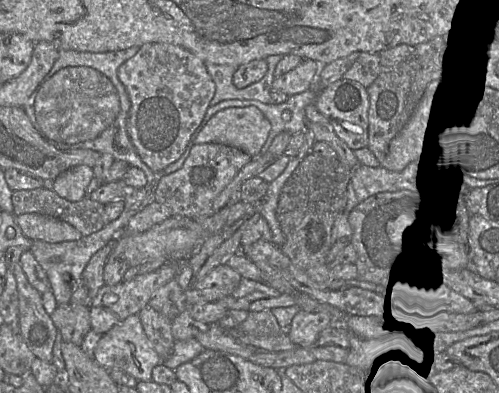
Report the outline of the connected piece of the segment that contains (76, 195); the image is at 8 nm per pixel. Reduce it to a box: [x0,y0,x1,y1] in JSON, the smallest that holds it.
[52,165,93,201]

